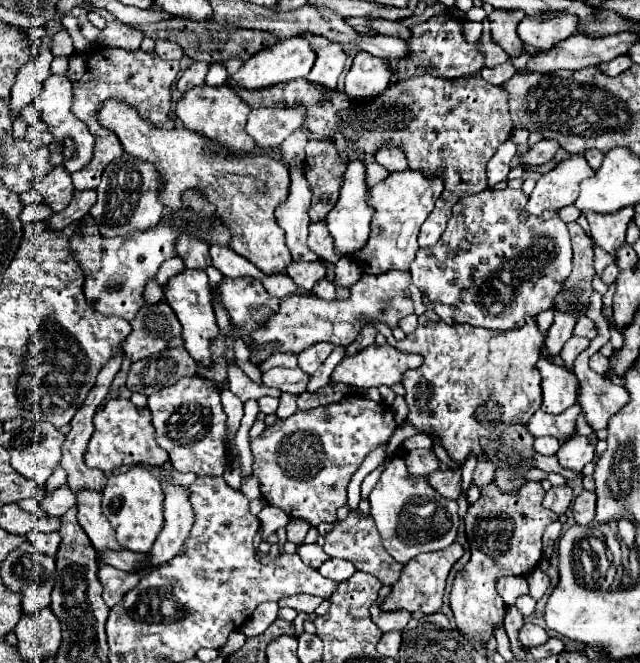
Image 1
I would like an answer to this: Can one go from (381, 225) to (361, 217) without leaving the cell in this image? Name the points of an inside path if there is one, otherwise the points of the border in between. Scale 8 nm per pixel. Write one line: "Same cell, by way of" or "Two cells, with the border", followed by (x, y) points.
Two cells, with the border (351, 258), (357, 251), (360, 251), (360, 248), (364, 247), (371, 232), (375, 208), (369, 205), (369, 187)

